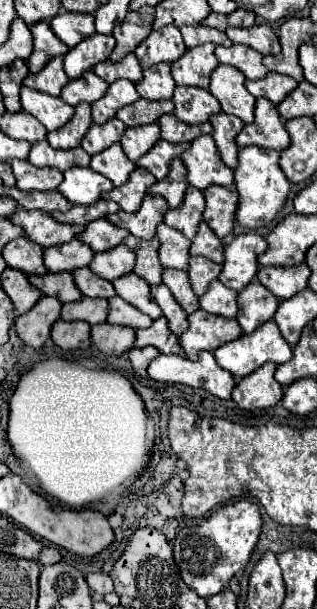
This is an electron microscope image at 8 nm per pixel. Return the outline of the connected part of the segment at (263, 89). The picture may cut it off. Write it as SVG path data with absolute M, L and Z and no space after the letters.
M268 73L264 79L246 81L246 89L254 97L266 97L274 105L278 105L296 87L298 87L298 81L296 79L292 79L288 75L280 75L280 73Z

